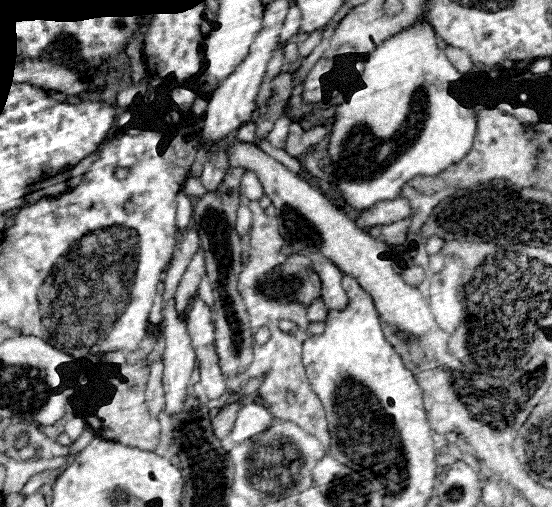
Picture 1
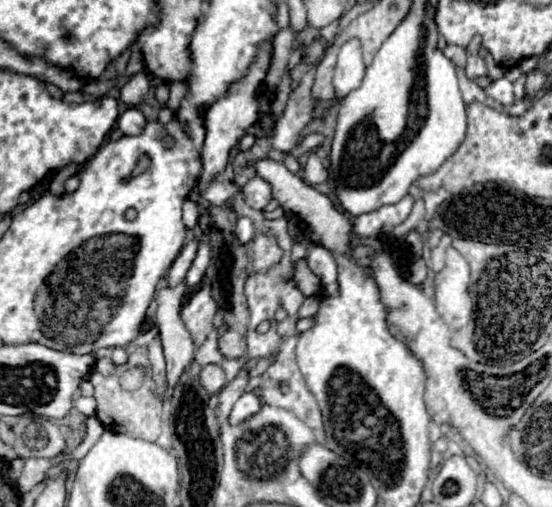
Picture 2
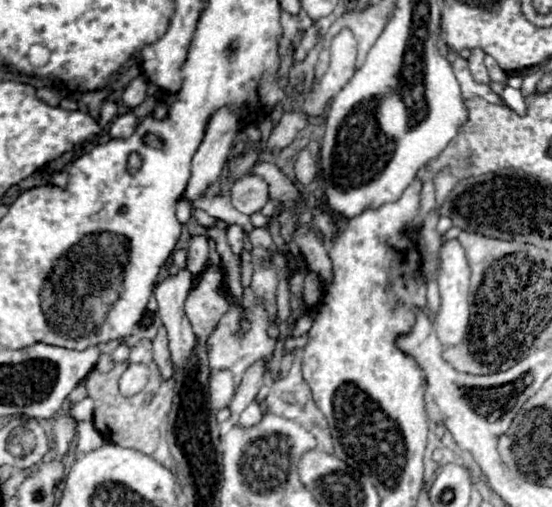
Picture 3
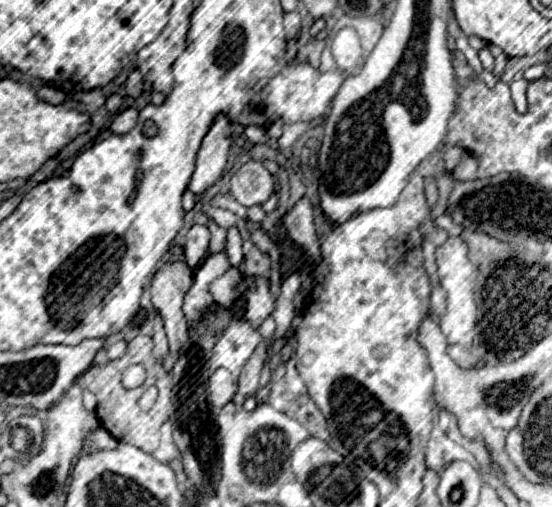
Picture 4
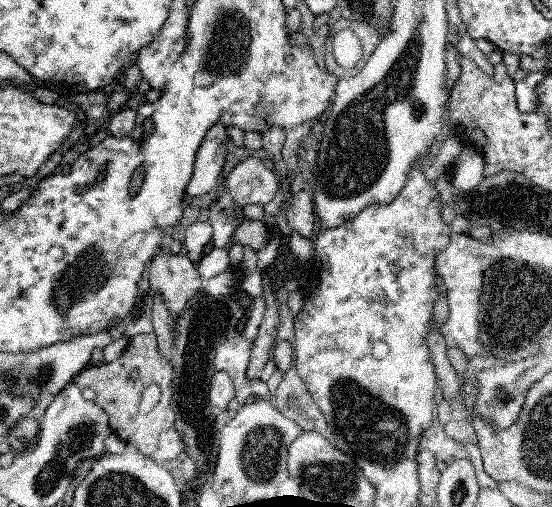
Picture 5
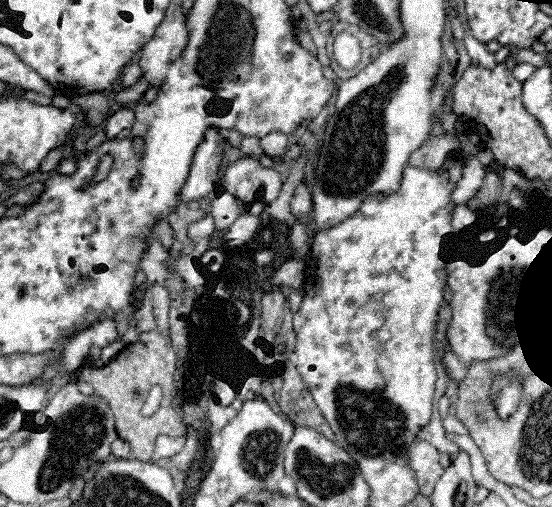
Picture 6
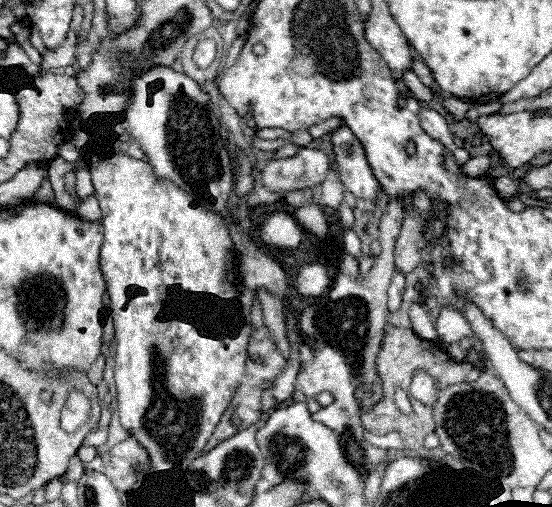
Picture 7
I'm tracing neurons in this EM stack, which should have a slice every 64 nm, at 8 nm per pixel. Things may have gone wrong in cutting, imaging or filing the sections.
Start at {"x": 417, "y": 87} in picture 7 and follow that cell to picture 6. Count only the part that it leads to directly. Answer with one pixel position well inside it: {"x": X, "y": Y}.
{"x": 127, "y": 96}

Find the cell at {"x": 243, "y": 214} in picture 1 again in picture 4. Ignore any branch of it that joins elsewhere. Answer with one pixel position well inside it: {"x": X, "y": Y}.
{"x": 235, "y": 253}

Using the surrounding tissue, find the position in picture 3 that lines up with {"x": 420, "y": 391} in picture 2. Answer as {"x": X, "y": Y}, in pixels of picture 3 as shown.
{"x": 418, "y": 402}

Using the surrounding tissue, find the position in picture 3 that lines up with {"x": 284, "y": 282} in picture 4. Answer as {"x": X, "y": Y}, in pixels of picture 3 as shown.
{"x": 289, "y": 286}

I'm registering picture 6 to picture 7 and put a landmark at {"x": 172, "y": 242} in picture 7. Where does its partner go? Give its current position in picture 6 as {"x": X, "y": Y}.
{"x": 372, "y": 248}

